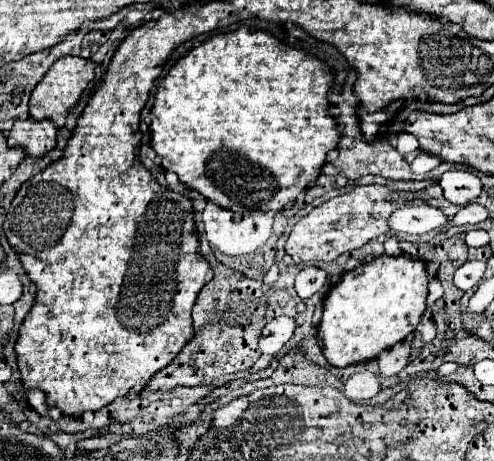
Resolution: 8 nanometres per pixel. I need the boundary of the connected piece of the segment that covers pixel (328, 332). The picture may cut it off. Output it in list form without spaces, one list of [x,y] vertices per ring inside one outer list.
[[[380,255],[344,273],[342,281],[332,287],[324,301],[324,315],[318,325],[318,339],[322,343],[324,357],[332,367],[348,367],[354,363],[362,363],[366,359],[376,359],[376,355],[394,347],[410,333],[414,333],[426,311],[426,297],[428,297],[428,271],[422,261],[412,259],[408,255],[398,257]]]

